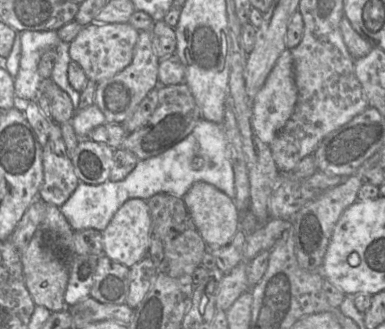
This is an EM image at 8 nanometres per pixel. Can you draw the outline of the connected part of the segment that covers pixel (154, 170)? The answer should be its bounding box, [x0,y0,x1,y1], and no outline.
[60,119,235,231]

